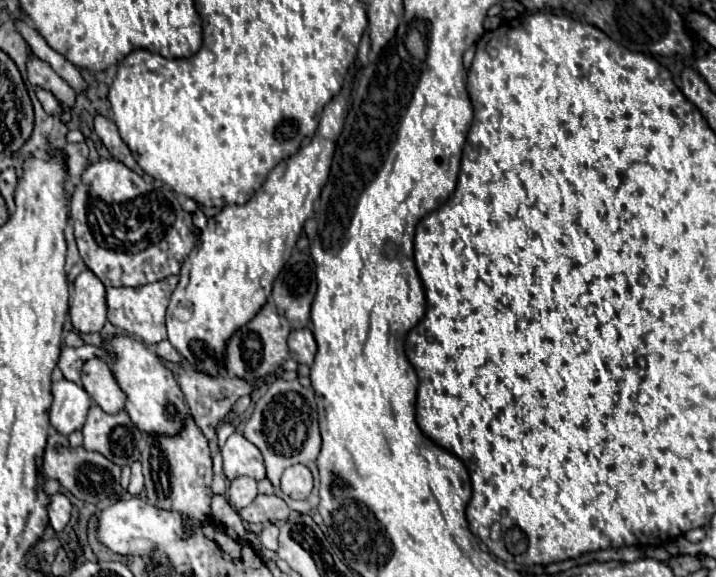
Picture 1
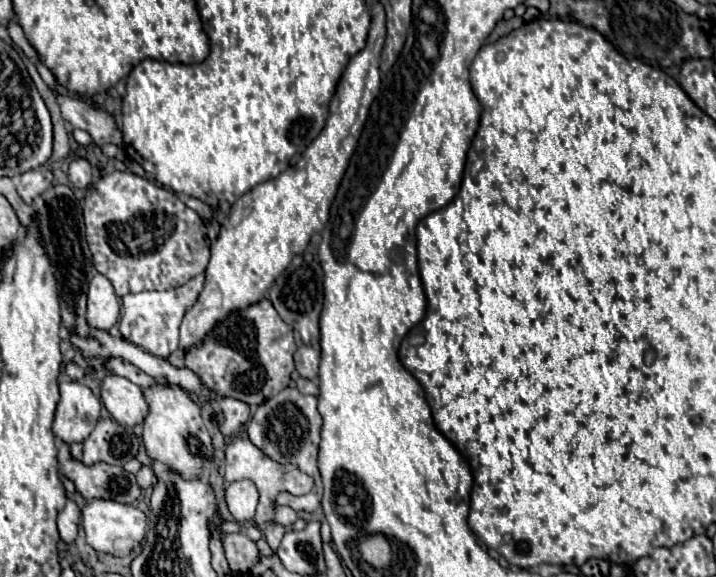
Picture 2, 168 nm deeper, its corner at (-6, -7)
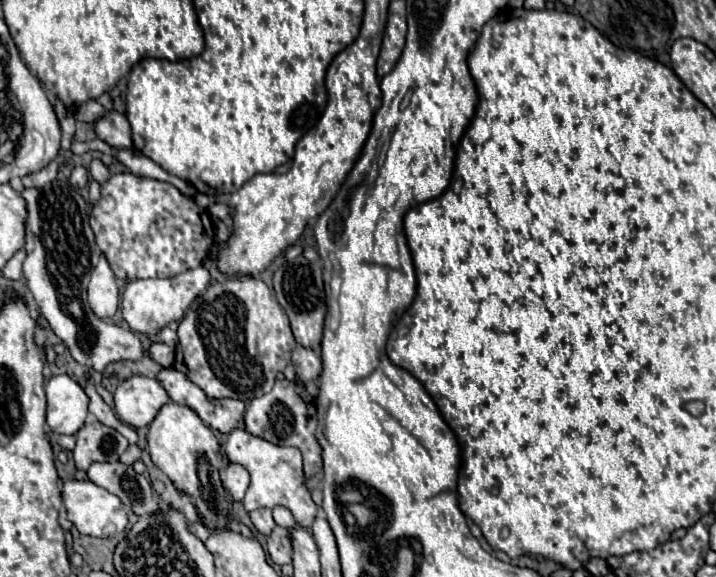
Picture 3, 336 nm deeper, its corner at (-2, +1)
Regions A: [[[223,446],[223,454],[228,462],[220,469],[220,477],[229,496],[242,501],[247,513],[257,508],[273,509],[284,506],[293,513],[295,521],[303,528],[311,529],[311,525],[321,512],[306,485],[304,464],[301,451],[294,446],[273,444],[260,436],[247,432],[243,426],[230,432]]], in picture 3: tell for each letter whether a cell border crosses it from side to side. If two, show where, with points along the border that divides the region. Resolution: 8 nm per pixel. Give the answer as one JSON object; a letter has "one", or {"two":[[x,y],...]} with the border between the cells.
{"A":{"two":[[227,462],[239,463],[248,472],[249,482],[242,500]]}}

